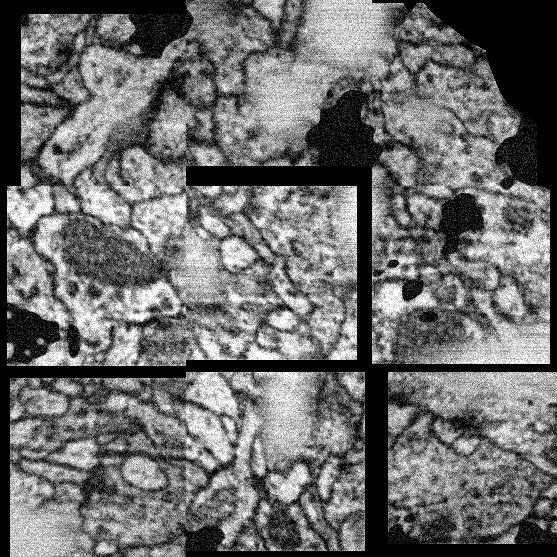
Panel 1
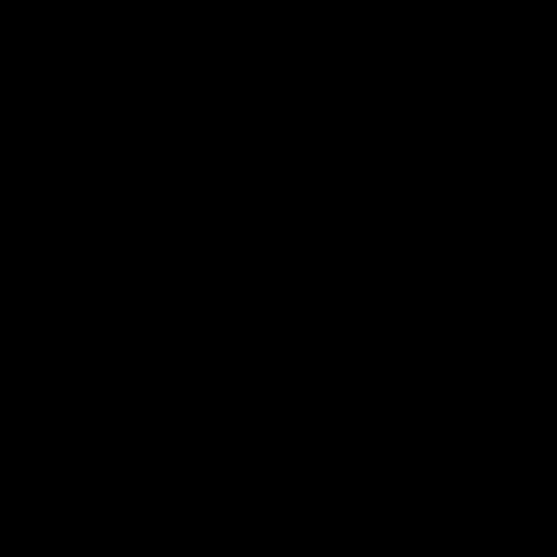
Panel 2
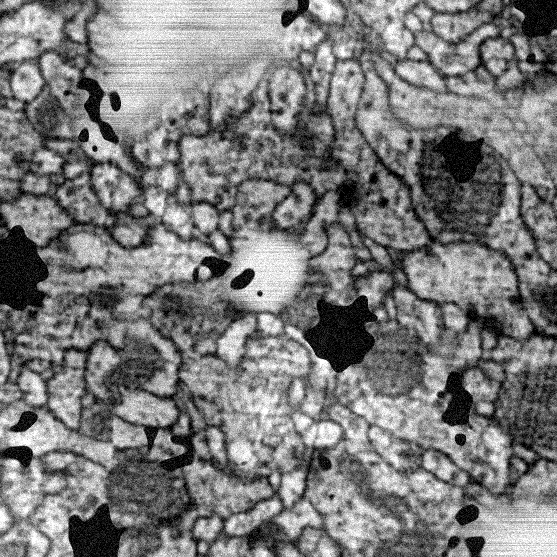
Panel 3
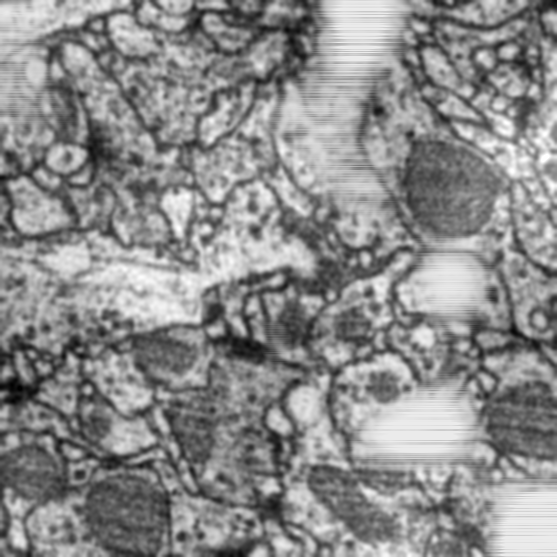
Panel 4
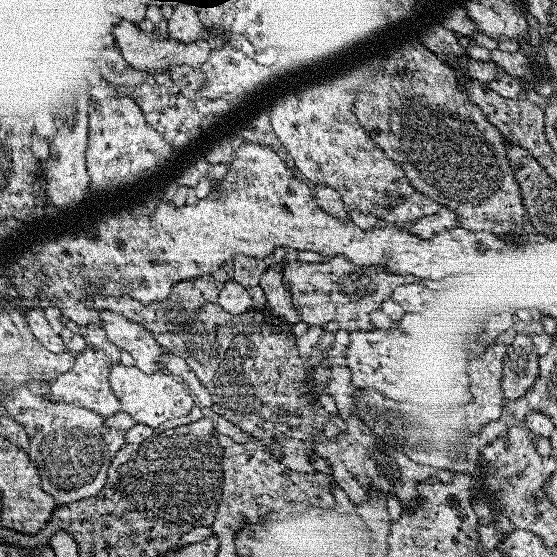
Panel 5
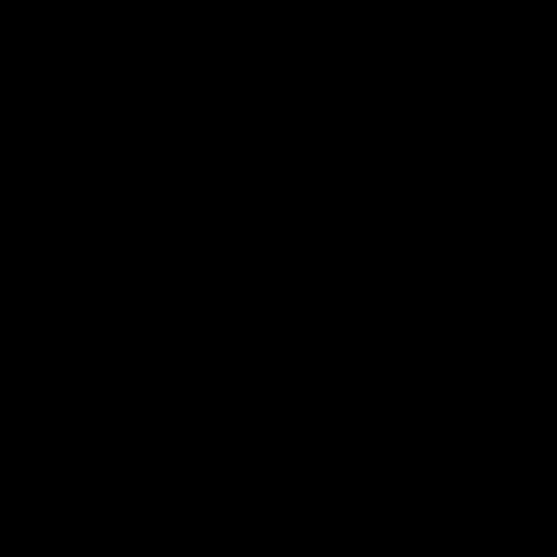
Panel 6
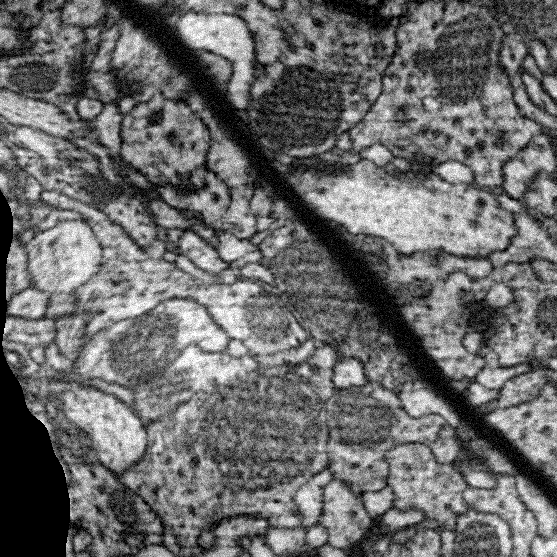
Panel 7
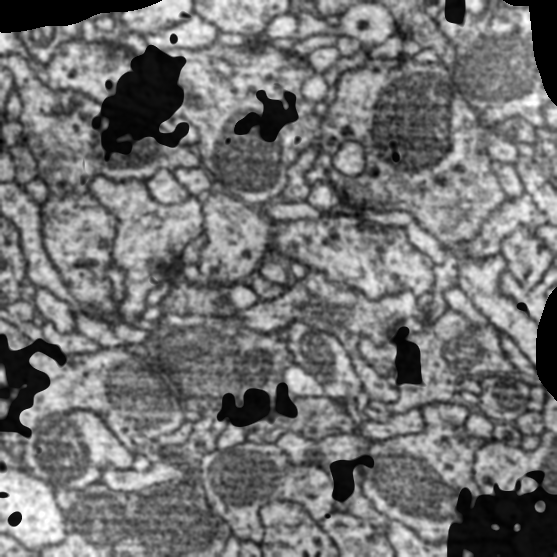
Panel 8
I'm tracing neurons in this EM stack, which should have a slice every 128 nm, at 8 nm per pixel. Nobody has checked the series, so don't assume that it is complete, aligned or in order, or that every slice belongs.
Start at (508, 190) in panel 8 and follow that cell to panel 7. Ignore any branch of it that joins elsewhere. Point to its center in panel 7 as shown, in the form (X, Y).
(537, 94)

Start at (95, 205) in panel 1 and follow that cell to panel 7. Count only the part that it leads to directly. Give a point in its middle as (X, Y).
(25, 112)

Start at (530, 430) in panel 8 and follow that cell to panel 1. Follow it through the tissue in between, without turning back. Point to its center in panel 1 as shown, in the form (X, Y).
(411, 354)

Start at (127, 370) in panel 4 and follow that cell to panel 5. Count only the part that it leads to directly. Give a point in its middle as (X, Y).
(137, 340)

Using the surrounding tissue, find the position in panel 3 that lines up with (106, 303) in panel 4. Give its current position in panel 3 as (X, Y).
(103, 298)

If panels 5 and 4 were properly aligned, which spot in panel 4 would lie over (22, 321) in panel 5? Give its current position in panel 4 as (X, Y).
(1, 336)

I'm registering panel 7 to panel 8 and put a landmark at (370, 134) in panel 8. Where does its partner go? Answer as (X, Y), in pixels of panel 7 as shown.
(425, 86)

